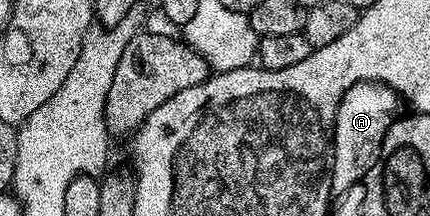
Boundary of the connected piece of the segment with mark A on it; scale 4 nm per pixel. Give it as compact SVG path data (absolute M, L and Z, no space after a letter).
M360 81L344 93L333 129L332 196L336 197L381 157L382 141L396 120L399 103L400 96L380 81Z

